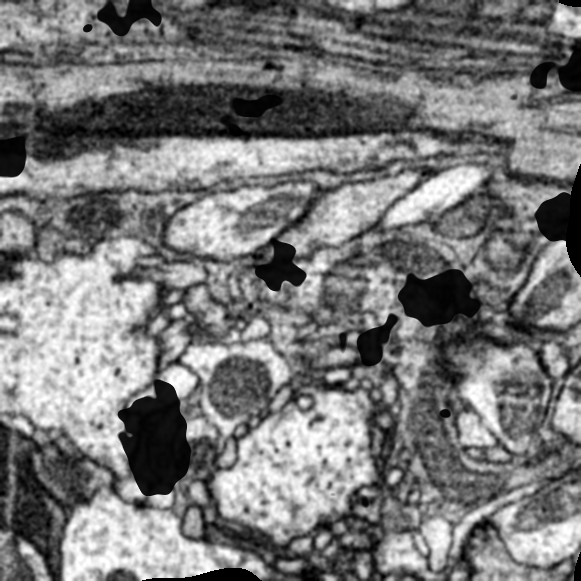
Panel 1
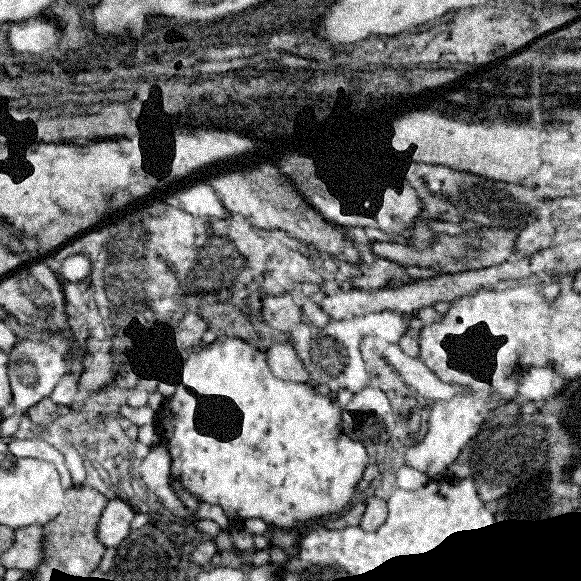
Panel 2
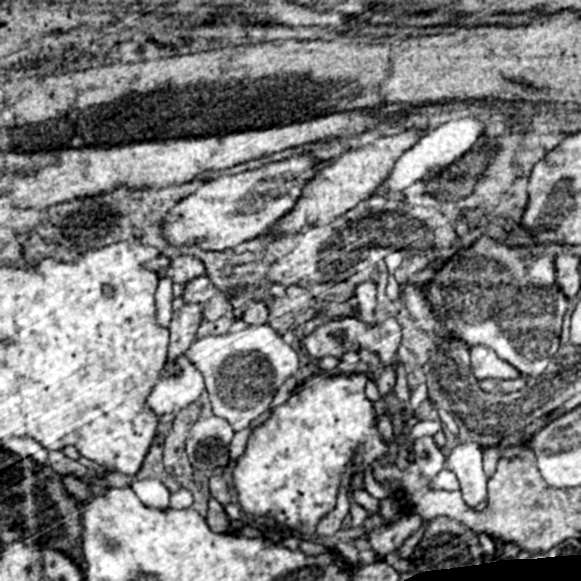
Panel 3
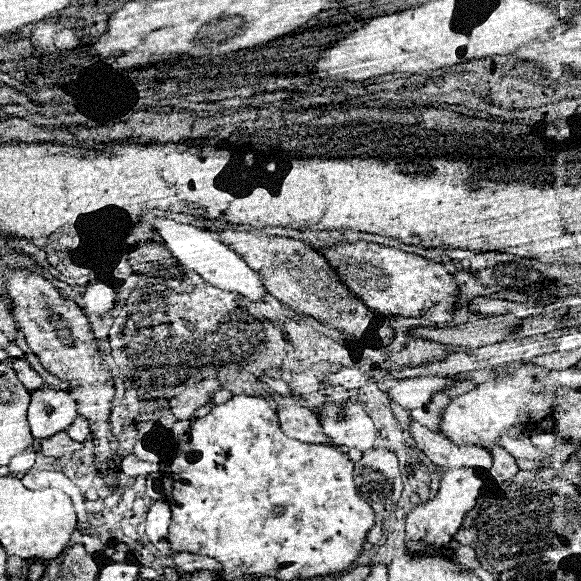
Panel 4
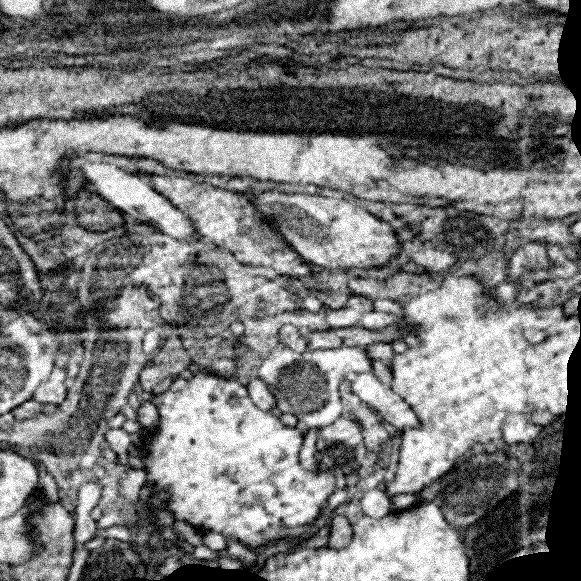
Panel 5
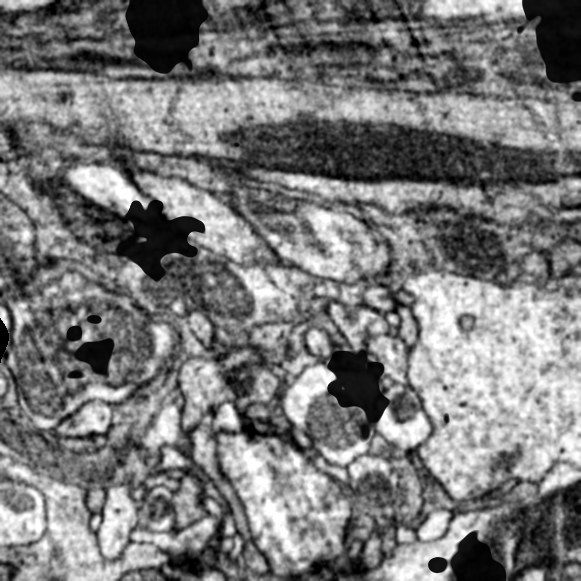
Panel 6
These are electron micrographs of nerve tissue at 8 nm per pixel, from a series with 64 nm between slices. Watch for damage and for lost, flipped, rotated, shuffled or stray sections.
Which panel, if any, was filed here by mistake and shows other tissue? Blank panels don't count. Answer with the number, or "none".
none

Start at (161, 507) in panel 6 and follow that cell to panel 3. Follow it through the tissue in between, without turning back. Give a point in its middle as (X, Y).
(427, 458)

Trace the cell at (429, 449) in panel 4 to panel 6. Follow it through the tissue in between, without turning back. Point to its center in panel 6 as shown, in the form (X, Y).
(401, 419)

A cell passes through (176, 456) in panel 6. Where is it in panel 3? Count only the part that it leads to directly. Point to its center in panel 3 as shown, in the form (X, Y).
(416, 398)

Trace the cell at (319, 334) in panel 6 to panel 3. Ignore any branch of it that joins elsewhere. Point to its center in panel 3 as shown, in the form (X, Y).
(257, 312)

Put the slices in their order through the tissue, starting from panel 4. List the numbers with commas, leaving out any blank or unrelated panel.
4, 2, 5, 1, 3, 6

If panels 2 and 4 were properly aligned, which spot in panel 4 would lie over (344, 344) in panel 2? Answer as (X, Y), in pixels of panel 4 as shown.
(357, 408)

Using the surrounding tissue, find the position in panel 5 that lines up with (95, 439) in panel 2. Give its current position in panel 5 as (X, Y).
(69, 460)

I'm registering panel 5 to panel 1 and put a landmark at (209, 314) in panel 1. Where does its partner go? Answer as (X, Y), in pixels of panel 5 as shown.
(335, 317)

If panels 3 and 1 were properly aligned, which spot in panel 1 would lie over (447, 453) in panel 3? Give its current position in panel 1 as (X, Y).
(420, 515)

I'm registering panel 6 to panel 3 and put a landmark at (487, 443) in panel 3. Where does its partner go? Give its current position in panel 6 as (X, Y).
(97, 498)

